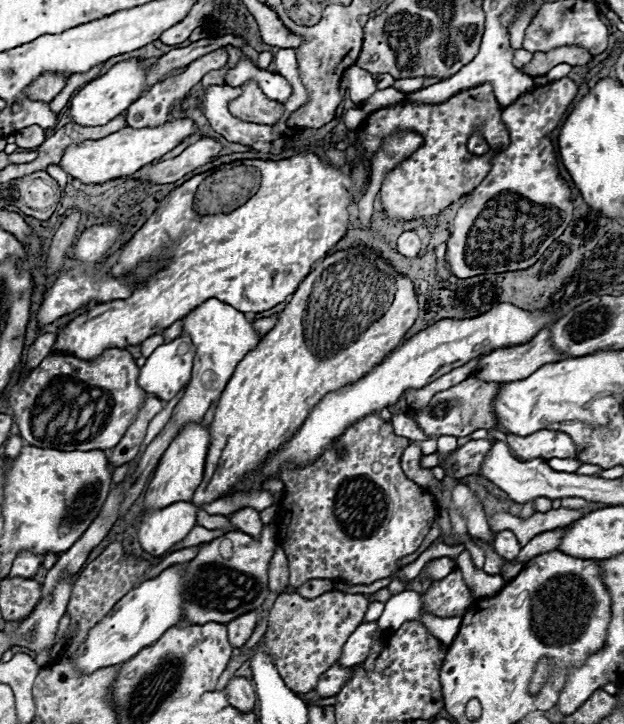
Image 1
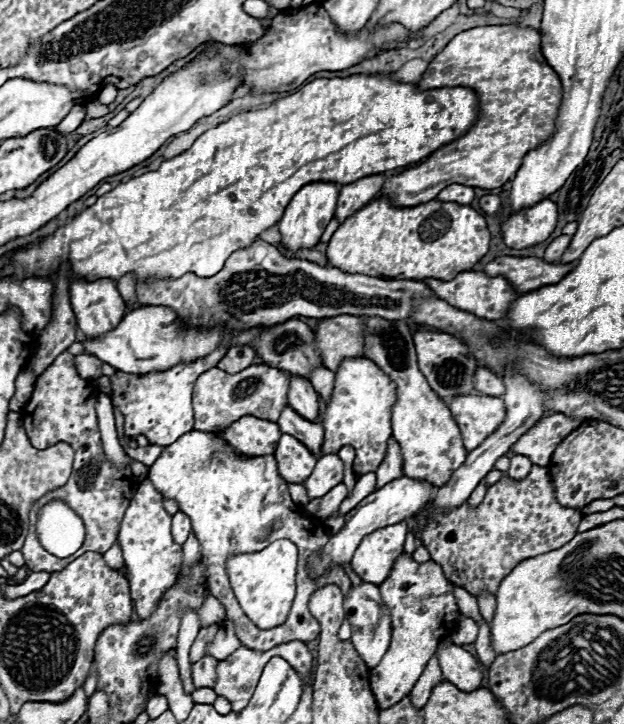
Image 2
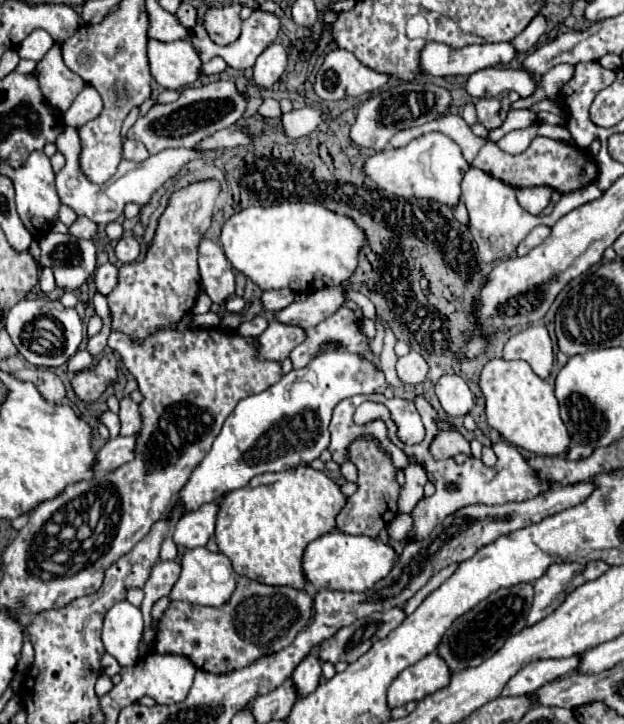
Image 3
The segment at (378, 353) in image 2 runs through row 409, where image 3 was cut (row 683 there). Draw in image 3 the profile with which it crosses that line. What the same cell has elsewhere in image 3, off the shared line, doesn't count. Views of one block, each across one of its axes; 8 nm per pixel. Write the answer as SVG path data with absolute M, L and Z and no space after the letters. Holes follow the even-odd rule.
M436 654L424 656L414 666L406 668L388 688L388 708L404 706L412 700L422 700L424 696L448 686L450 670L446 662Z

